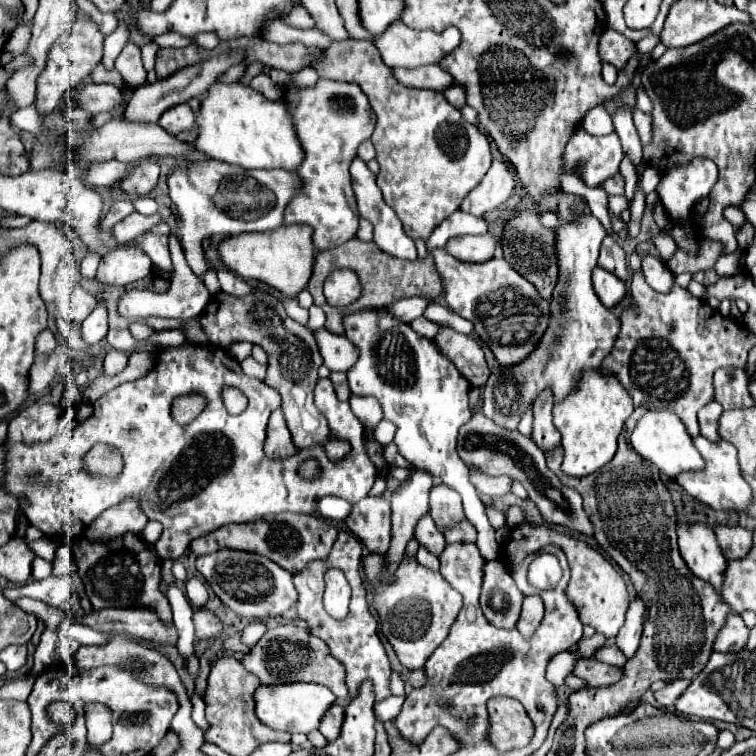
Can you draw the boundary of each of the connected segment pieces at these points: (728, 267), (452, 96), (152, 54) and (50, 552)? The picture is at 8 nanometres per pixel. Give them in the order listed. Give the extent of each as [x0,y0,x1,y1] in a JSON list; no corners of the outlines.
[[714,249,745,277],[444,85,466,107],[142,41,160,73],[28,537,56,561]]

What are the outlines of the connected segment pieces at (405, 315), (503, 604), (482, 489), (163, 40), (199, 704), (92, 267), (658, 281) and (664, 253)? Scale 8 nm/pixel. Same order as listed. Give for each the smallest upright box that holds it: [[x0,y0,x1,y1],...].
[[388,297,436,323],[480,561,524,629],[470,467,512,498],[154,33,192,47],[192,695,208,733],[80,252,102,279],[641,254,674,293],[652,231,676,259]]

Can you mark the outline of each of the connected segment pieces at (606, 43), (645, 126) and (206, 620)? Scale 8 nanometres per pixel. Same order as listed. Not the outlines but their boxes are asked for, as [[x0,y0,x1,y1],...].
[[600,29,634,69],[634,109,652,145],[194,611,222,639]]

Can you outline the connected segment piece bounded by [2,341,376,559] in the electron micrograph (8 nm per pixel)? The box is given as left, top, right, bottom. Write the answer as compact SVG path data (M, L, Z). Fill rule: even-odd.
M188 341L180 347L164 347L160 353L160 361L154 365L154 369L132 381L118 385L116 389L104 393L100 399L90 403L90 415L70 431L70 433L58 433L50 441L42 443L8 443L4 441L4 459L6 459L6 471L2 477L2 487L4 493L16 497L20 503L20 511L26 515L28 523L40 529L46 537L60 535L65 537L76 537L80 531L84 531L104 509L118 505L124 499L136 499L140 509L146 513L148 519L162 523L162 535L154 543L156 553L162 559L180 559L186 553L186 547L190 541L202 533L208 533L216 527L222 527L226 523L244 523L244 521L254 521L264 515L280 513L280 511L292 511L292 513L314 513L316 511L316 499L322 495L336 495L342 497L350 503L360 501L366 497L374 485L376 479L376 469L370 463L364 443L362 443L362 433L364 427L358 421L358 417L352 413L348 401L340 401L334 393L334 387L330 379L320 379L316 389L314 389L314 401L316 407L324 413L328 419L328 425L336 437L350 439L352 451L344 455L338 461L330 461L324 453L322 447L310 447L302 449L296 455L274 461L268 459L262 451L264 437L266 437L266 425L270 413L281 406L279 393L266 385L260 383L252 377L246 377L240 369L240 363L228 357L222 349L218 347L196 347L190 345ZM224 385L238 387L244 391L248 397L248 407L242 415L230 415L224 405L220 391ZM182 395L202 395L206 397L206 407L202 413L186 423L180 425L170 413L172 401L182 397ZM94 443L116 443L116 447L122 453L124 459L124 471L115 479L100 479L90 475L84 466L84 457ZM308 459L316 459L320 465L320 475L316 475L312 481L306 481L300 473L298 467L300 463ZM30 473L36 473L36 479L28 477Z

